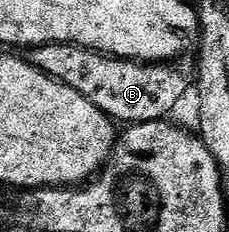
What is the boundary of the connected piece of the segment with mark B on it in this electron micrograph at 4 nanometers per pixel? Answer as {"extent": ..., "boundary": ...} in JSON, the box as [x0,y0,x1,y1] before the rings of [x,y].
{"extent":[28,43,195,125],"boundary":[[[48,43],[34,47],[28,52],[28,62],[39,68],[44,75],[50,75],[55,81],[83,93],[91,105],[95,105],[110,119],[121,125],[135,123],[159,123],[180,105],[194,86],[195,75],[192,70],[168,63],[139,63],[136,59],[117,59],[114,55],[105,55],[102,51],[92,51],[90,47],[77,47],[73,43]]]}

